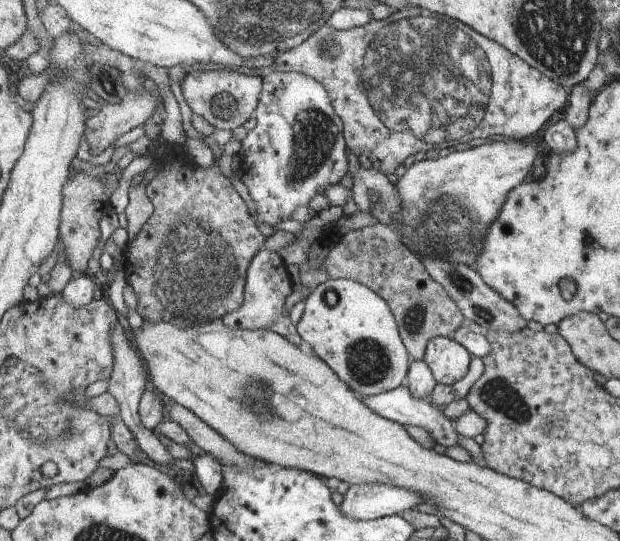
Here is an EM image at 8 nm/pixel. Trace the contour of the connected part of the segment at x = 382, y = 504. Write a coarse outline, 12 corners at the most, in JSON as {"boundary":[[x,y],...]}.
{"boundary":[[351,484],[339,505],[358,521],[425,503],[394,484]]}

